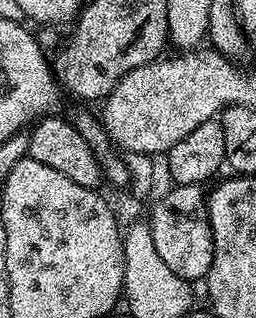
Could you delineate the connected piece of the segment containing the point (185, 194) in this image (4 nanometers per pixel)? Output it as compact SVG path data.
M175 184L155 204L149 227L161 258L175 274L190 282L202 281L209 274L215 257L211 220L207 216L208 197L198 184Z

